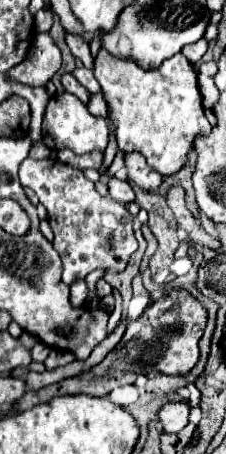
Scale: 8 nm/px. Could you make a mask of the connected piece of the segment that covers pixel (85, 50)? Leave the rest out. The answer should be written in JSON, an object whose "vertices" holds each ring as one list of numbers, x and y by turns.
{"vertices":[[66,34,66,44,68,44,68,48,72,50,72,54,74,54,78,60,82,60,84,68,92,68,94,60,92,60,92,56,90,56,90,46,88,46,88,42,86,42,82,36]]}

